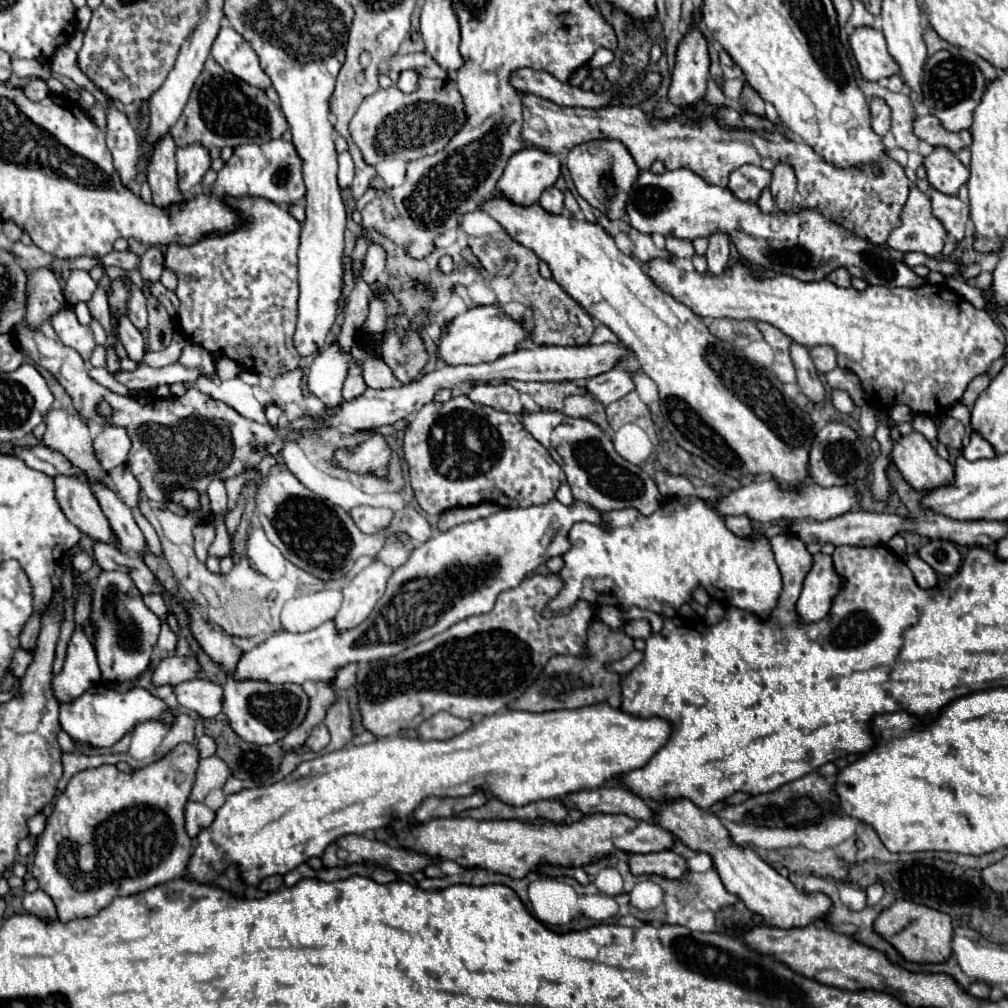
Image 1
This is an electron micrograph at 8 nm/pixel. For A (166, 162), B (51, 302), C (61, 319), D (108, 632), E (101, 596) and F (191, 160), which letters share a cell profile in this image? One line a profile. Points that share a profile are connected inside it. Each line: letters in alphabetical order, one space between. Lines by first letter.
A
B
C
D E
F

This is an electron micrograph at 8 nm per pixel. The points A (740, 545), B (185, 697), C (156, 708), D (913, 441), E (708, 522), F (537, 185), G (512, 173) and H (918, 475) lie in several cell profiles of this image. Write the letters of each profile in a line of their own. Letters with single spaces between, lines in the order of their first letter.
A E
B
C
D H
F G

